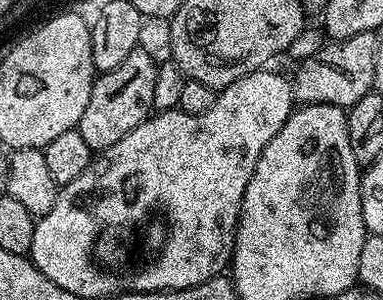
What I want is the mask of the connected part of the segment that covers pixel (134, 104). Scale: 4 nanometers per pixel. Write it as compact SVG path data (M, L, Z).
M141 46L129 54L114 70L99 73L90 90L90 102L86 102L86 111L82 113L78 131L82 138L86 138L86 146L92 148L93 153L105 152L114 142L122 142L134 126L153 115L154 109L154 78L158 78L158 60L155 60Z

